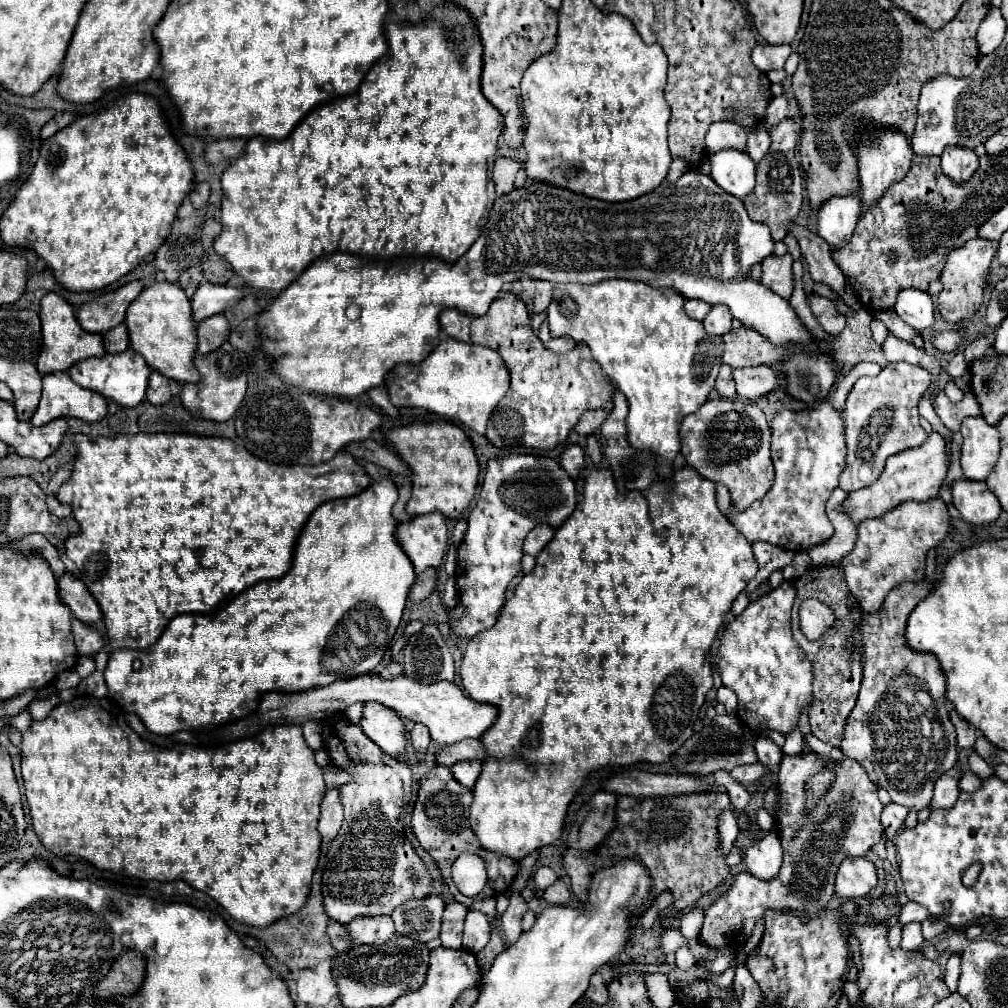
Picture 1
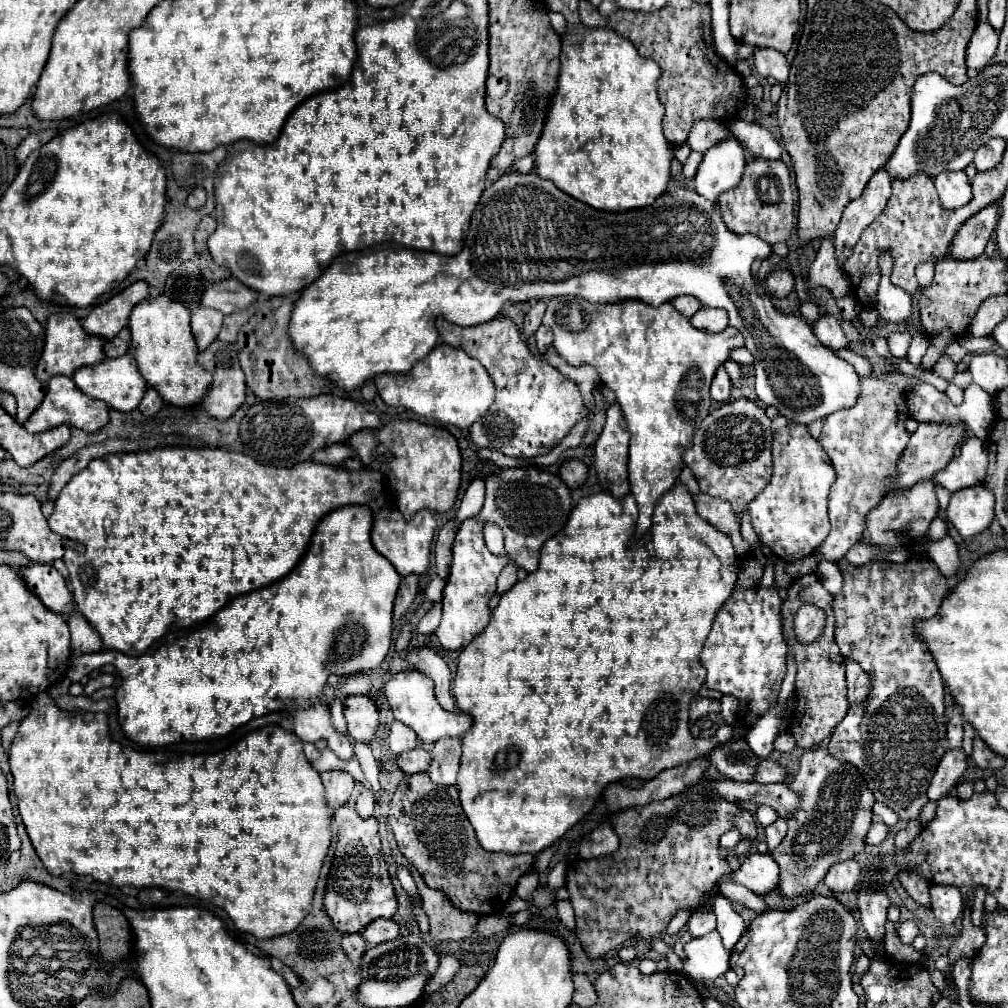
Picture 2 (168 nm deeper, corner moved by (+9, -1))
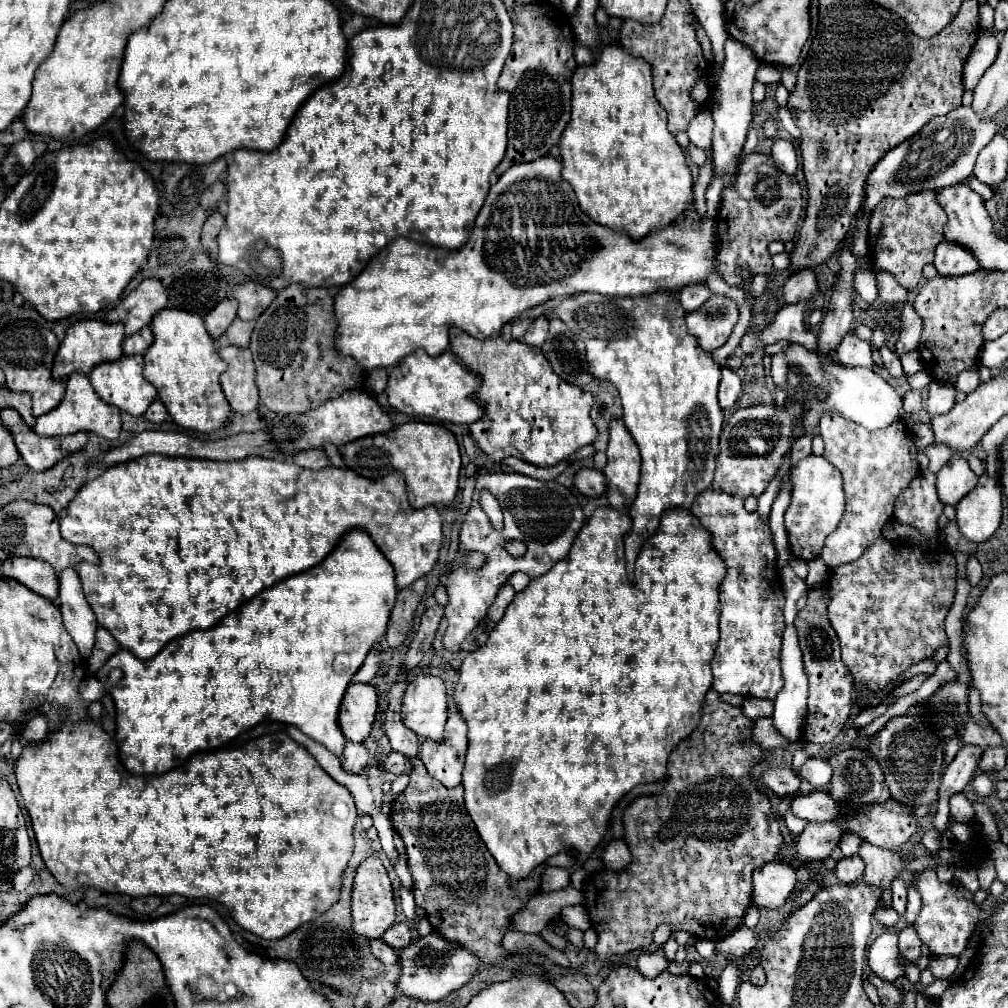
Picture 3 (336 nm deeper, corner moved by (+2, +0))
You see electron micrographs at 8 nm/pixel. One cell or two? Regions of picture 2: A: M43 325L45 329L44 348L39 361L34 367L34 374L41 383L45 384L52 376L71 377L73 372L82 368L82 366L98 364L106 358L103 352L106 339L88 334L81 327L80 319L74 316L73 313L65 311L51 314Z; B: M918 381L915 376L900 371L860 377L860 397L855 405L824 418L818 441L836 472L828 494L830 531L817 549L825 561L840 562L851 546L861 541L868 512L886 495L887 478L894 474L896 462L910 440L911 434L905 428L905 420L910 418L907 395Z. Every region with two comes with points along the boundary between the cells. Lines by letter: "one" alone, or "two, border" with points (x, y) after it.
A: one
B: one

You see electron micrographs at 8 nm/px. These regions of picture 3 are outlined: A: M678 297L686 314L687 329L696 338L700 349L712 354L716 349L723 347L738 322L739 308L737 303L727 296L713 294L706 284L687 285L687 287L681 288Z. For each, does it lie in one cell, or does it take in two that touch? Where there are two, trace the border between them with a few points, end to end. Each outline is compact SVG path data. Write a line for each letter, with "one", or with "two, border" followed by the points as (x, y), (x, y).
A: two, border (712, 293), (699, 307), (685, 313)

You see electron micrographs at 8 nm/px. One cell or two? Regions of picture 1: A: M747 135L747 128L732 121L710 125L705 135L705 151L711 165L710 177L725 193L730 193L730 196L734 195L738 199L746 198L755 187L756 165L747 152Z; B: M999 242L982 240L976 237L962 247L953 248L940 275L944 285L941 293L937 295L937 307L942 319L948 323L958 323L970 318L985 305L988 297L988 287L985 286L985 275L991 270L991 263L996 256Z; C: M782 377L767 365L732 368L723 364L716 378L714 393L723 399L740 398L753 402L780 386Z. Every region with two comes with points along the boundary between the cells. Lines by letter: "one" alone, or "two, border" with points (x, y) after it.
A: two, border (746, 152), (736, 148), (724, 148), (709, 156)
B: one
C: two, border (733, 368), (732, 378), (737, 397)

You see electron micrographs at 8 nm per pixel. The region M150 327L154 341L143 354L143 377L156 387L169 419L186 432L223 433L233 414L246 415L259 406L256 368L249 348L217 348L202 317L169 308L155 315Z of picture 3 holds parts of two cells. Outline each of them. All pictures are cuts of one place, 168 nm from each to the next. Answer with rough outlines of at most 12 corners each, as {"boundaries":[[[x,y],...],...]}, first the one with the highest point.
{"boundaries":[[[167,307],[143,377],[188,433],[233,416],[203,318]],[[219,348],[219,381],[233,414],[259,406],[250,349]]]}

